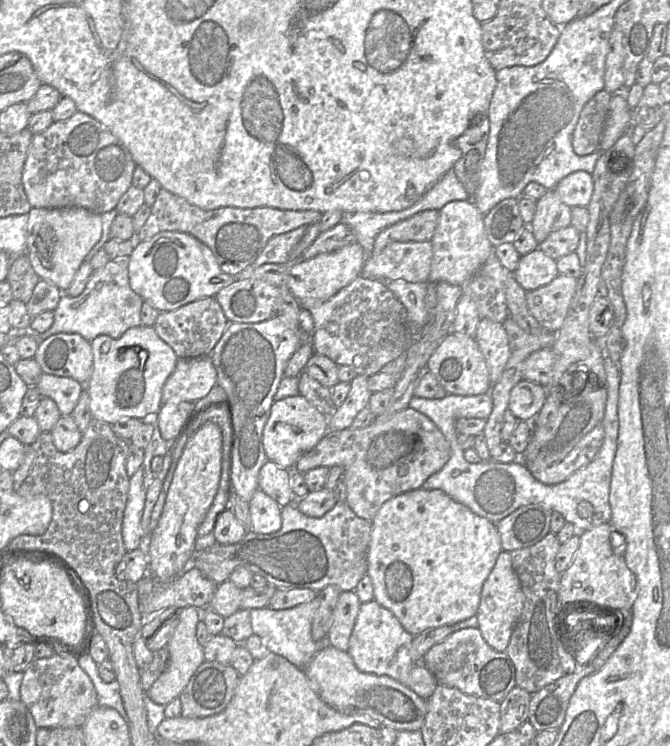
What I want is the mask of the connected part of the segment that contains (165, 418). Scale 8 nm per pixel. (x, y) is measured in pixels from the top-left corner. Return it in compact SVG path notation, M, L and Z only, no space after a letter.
M188 401L167 402L157 414L161 437L167 442L175 440L183 432L189 418L194 415L194 403Z

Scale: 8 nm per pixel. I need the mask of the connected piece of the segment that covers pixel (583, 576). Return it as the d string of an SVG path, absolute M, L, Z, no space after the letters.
M604 523L585 532L578 532L580 544L575 556L566 571L561 575L558 591L558 609L564 602L585 599L594 602L593 607L605 607L611 610L631 610L638 594L638 584L630 590L628 576L632 576L630 569L624 560L625 539L610 523Z

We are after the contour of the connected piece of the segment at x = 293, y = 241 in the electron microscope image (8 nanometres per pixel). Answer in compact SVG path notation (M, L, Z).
M302 225L286 233L273 236L252 265L279 264L289 261L291 250L300 241L308 226Z

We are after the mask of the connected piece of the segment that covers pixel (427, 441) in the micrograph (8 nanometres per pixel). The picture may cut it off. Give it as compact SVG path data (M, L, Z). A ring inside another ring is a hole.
M406 408L386 421L375 421L366 428L347 428L342 431L328 432L309 452L295 464L294 470L303 474L317 467L341 466L345 469L347 489L346 502L360 518L372 521L380 507L391 498L416 490L433 474L439 472L450 460L451 448L439 428L424 414Z

